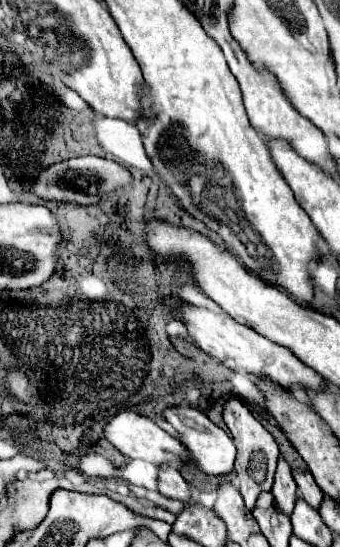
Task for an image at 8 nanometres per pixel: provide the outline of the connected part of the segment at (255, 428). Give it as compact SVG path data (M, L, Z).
M230 399L224 407L224 421L232 433L232 439L238 447L238 459L236 459L236 475L238 475L238 485L240 493L244 497L244 503L248 511L254 511L258 495L264 491L272 491L274 485L274 471L278 463L280 449L274 441L274 437L264 429L264 425L250 413L244 401L240 399Z

